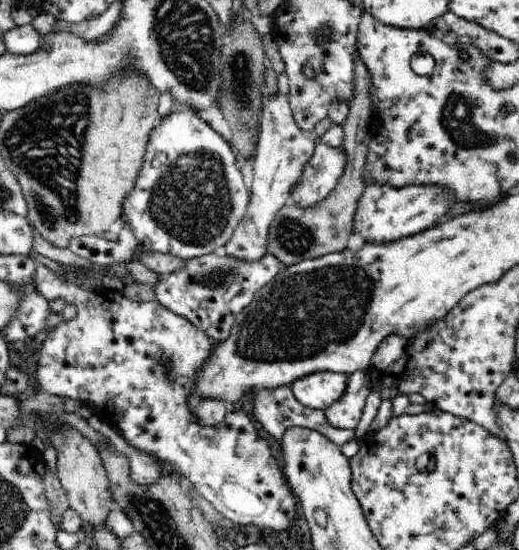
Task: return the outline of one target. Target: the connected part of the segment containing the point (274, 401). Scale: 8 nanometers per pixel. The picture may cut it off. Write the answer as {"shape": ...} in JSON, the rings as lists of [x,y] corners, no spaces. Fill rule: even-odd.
{"shape":[[[283,385],[276,389],[261,389],[257,393],[253,393],[253,414],[259,420],[263,429],[271,436],[271,440],[275,440],[276,447],[279,447],[279,441],[282,440],[282,433],[291,425],[303,425],[307,428],[317,429],[319,432],[329,437],[329,440],[335,444],[343,445],[345,442],[355,438],[355,428],[341,429],[331,426],[327,422],[327,416],[324,409],[311,409],[309,406],[303,405],[297,398],[290,386]]]}

